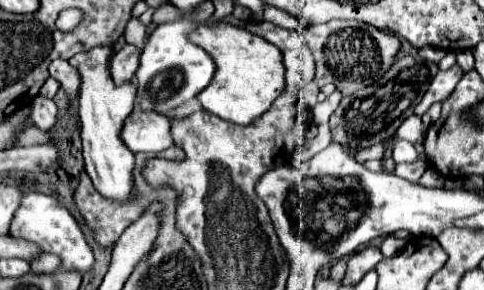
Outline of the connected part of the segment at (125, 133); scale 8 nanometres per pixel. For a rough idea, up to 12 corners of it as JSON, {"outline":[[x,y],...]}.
{"outline":[[132,111],[122,141],[132,153],[174,145],[172,119]]}

